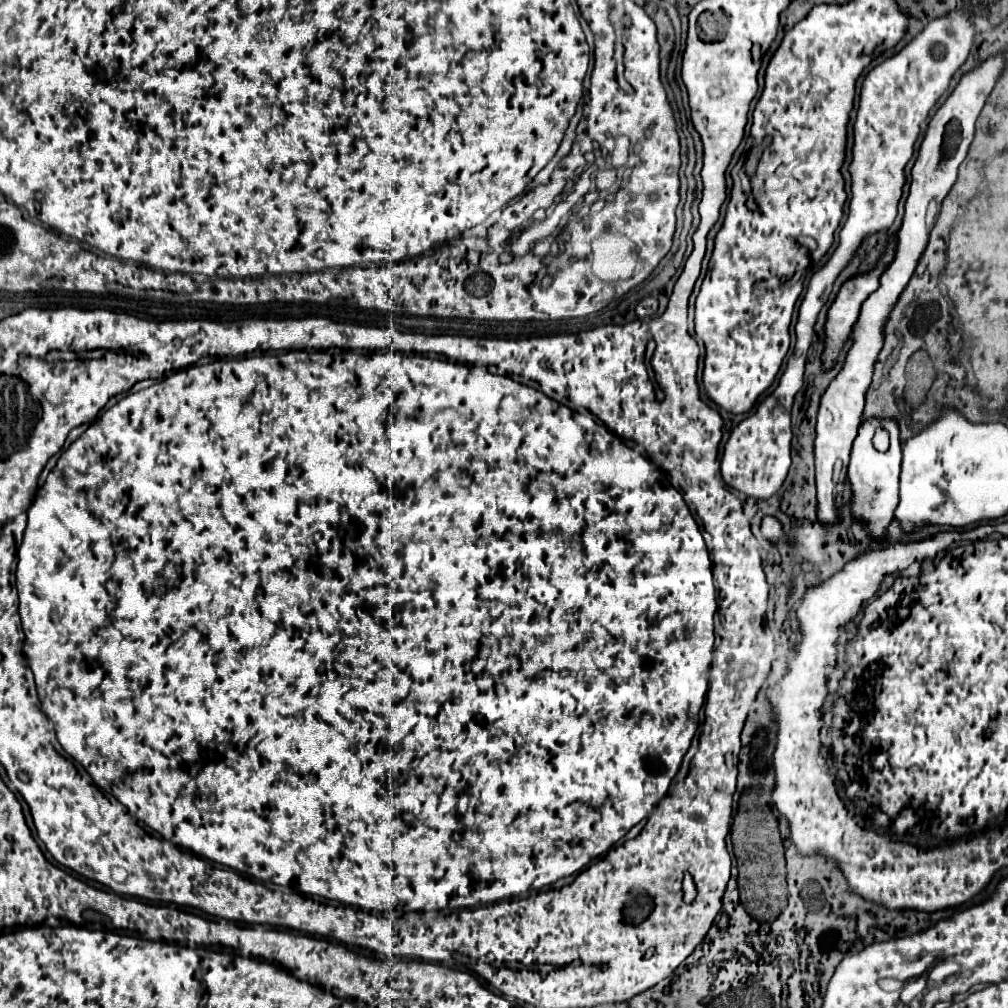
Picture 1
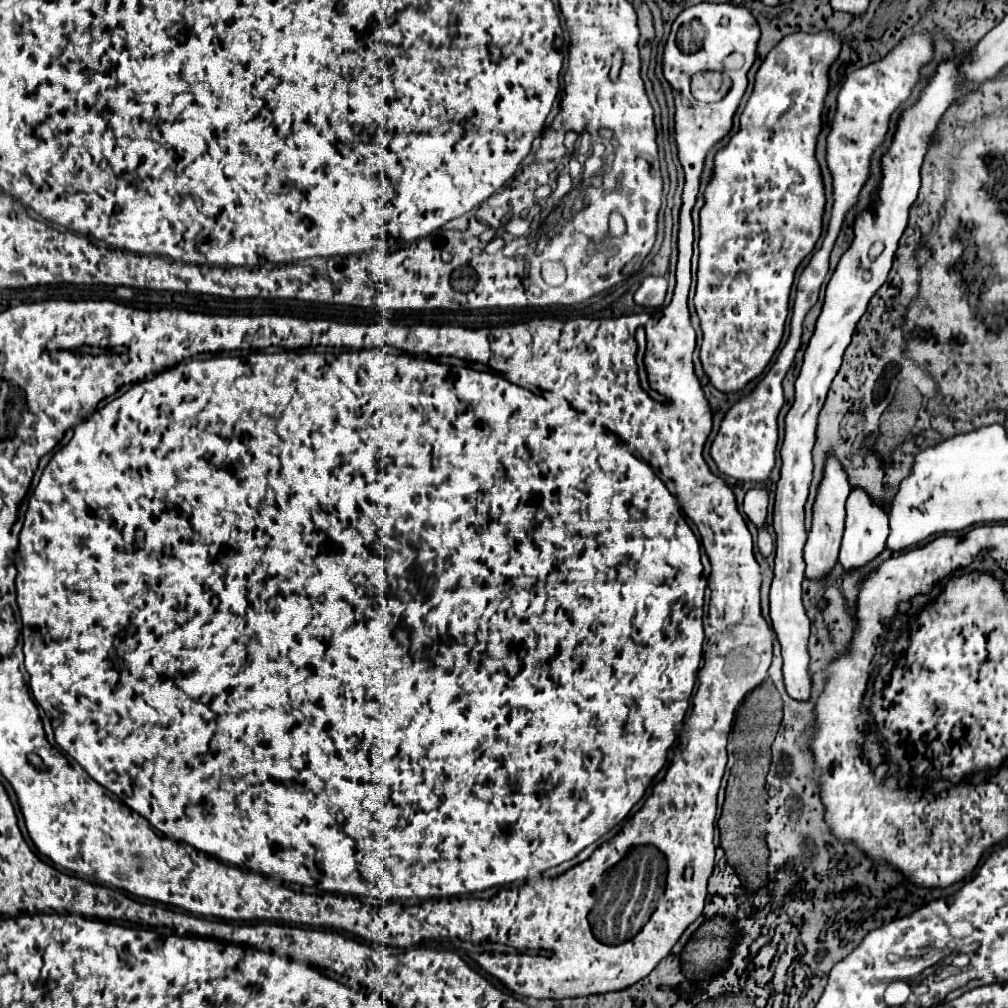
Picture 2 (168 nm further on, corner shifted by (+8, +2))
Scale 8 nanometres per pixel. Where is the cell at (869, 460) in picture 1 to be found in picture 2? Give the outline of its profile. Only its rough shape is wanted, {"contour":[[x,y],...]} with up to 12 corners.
{"contour":[[854,488],[846,502],[840,564],[846,572],[886,548],[888,516]]}

